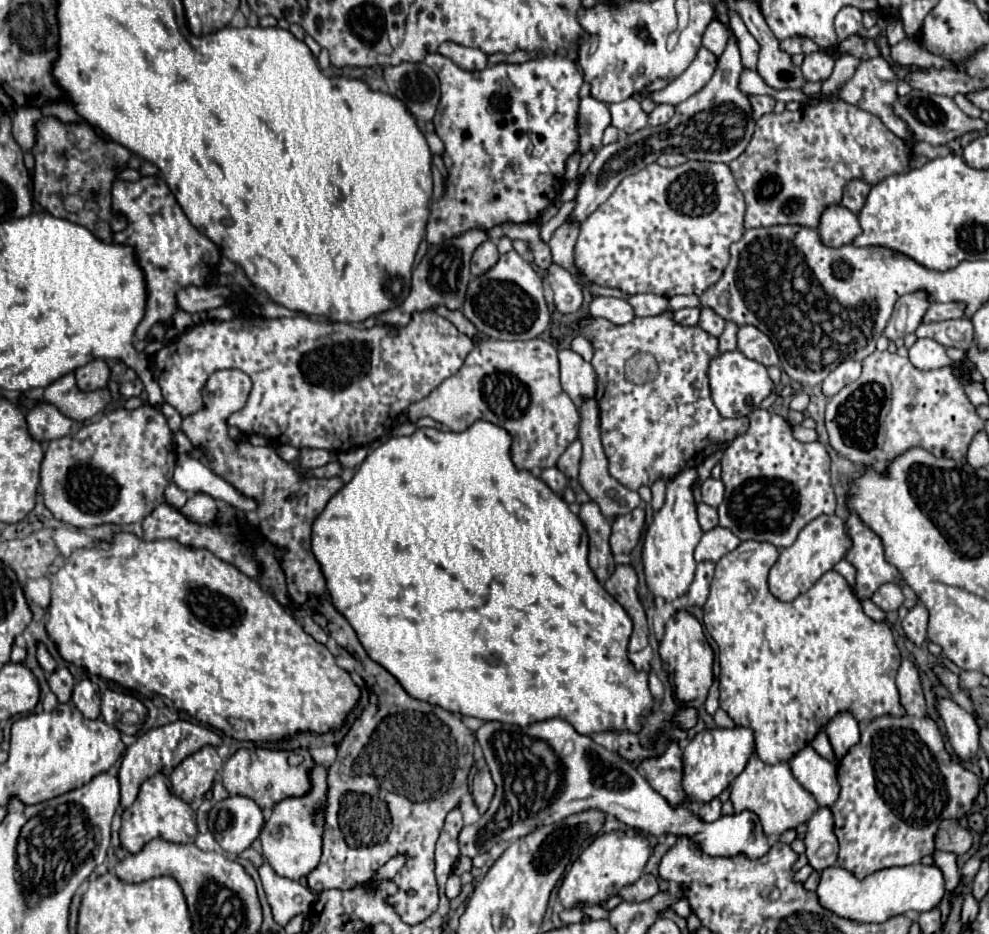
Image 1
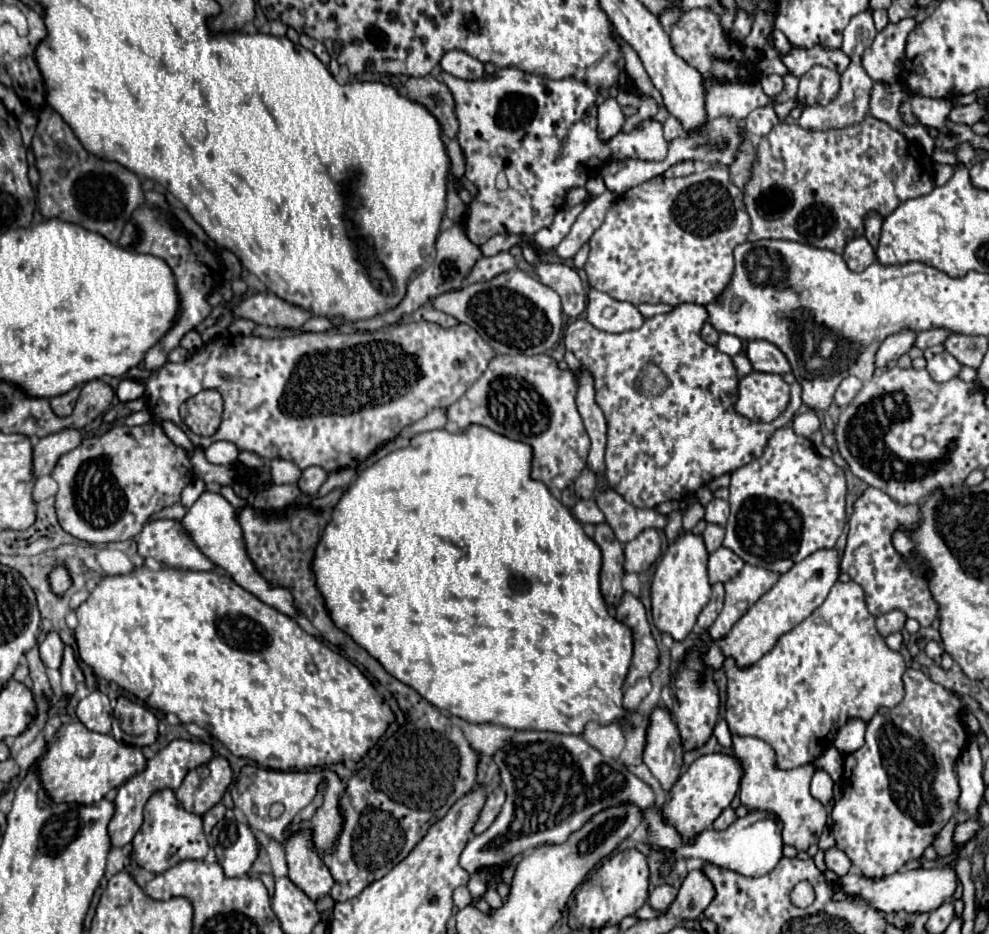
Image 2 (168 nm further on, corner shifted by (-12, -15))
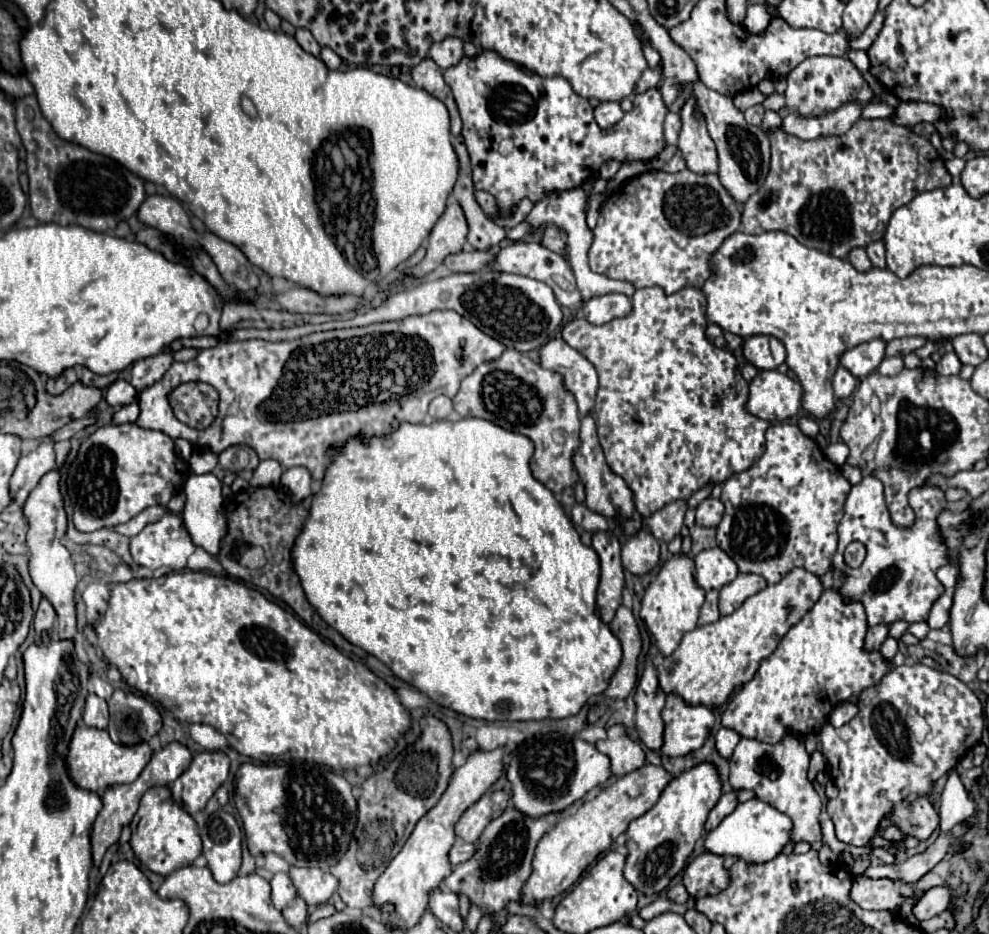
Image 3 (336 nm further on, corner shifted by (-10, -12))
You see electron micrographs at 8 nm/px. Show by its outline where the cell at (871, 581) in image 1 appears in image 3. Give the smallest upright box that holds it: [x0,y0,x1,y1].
[833,475,949,625]

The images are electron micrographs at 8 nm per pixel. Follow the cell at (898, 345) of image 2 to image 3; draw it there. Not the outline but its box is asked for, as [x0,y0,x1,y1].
[841,339,887,379]

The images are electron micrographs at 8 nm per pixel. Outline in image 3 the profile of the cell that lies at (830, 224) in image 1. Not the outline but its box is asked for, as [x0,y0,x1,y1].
[849,247,871,271]

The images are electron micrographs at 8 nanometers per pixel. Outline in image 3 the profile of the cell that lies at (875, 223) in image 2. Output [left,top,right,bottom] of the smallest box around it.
[865,241,885,269]

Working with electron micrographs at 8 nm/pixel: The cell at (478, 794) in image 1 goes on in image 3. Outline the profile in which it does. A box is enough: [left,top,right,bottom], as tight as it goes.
[455,791,509,841]

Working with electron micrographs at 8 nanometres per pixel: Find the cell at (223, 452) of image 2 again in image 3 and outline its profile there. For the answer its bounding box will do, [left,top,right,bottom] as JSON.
[189,449,217,475]

